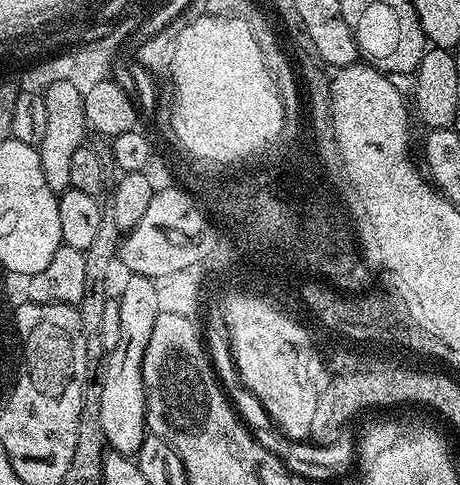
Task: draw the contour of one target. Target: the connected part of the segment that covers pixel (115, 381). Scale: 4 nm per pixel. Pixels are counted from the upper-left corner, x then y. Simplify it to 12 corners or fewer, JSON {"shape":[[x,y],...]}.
{"shape":[[129,274],[102,389],[105,444],[135,456],[146,434],[142,357],[162,291]]}

